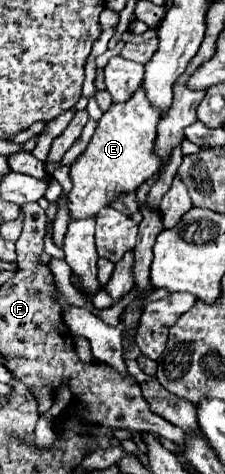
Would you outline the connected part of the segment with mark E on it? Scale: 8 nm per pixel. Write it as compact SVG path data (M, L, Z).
M137 90L125 104L113 104L103 114L89 146L71 166L73 188L67 196L69 220L95 218L101 208L111 206L111 202L123 194L135 192L145 180L159 172L159 158L153 154L159 118L159 112L147 102L143 90Z

